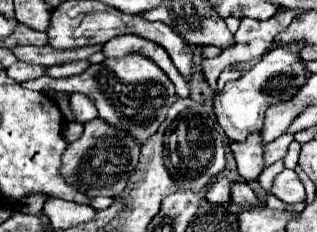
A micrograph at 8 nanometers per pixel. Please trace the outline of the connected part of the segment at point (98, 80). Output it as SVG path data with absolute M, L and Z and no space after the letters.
M129 53L119 59L117 57L105 59L99 65L89 65L87 71L83 71L81 75L75 75L75 77L51 79L51 77L43 75L43 77L27 81L23 85L27 89L35 89L41 93L81 91L87 97L91 97L101 119L105 119L107 123L111 123L119 129L133 133L139 143L145 143L157 131L157 127L167 117L167 109L175 101L175 87L173 87L171 79L167 77L167 73L141 53Z

